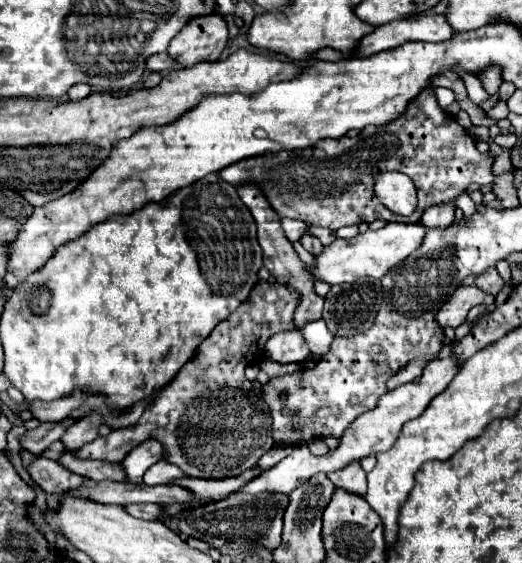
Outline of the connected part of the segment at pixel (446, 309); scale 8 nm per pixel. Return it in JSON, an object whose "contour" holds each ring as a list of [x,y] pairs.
{"contour":[[[467,286],[467,288],[457,288],[449,300],[439,308],[437,312],[437,320],[439,320],[439,326],[441,328],[457,328],[465,322],[467,318],[467,312],[473,308],[473,306],[491,306],[495,302],[495,296],[475,288],[475,286]]]}

